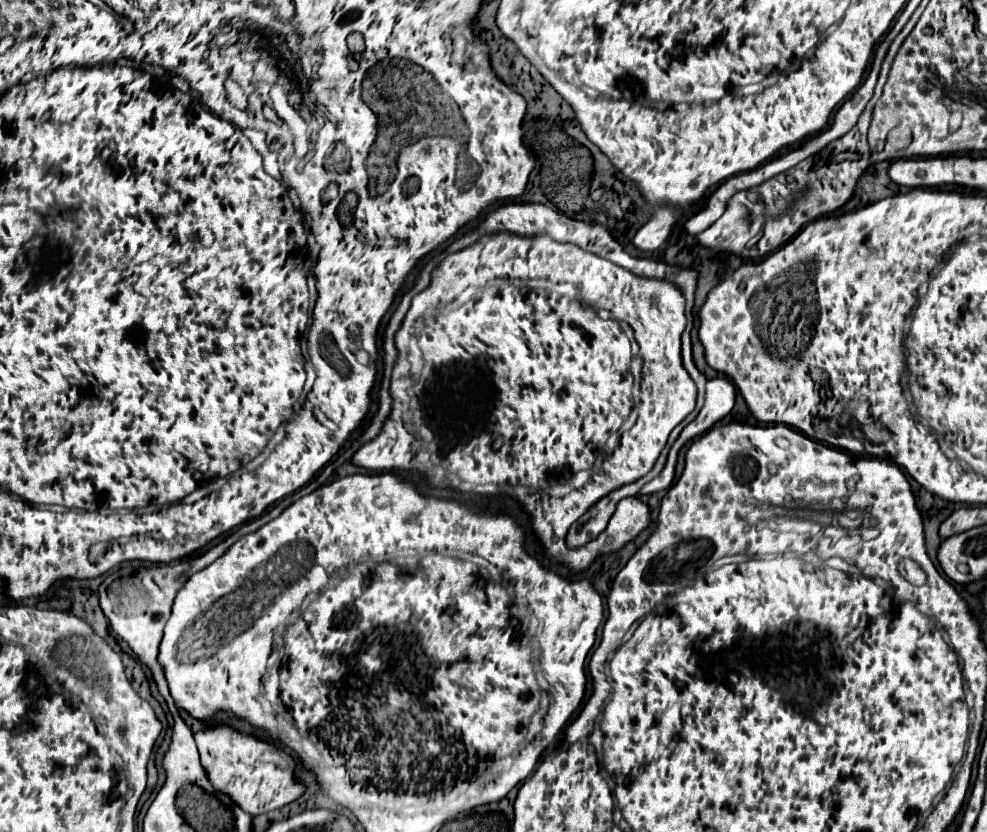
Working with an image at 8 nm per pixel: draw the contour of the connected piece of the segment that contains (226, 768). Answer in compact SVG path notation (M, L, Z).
M226 724L204 726L194 738L200 750L200 762L214 788L228 794L240 808L254 816L278 810L306 792L304 782L294 774L294 758L266 740L242 734Z

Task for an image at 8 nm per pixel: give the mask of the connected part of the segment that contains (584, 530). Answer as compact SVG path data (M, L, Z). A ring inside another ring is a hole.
M626 484L614 492L610 492L608 496L604 496L598 504L594 504L584 516L580 516L568 530L566 536L566 544L568 548L580 548L584 544L588 544L588 540L594 540L608 524L608 520L612 518L612 512L616 510L616 504L626 498L638 494L638 486Z

